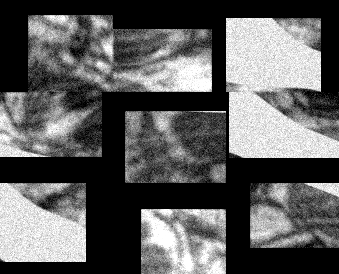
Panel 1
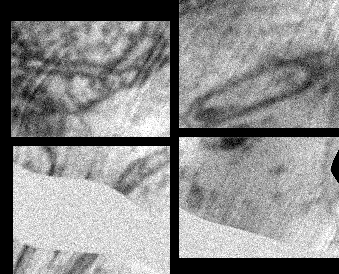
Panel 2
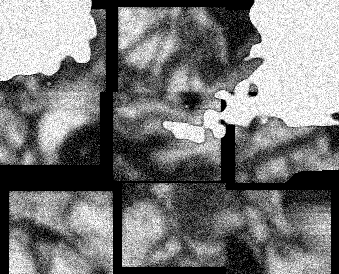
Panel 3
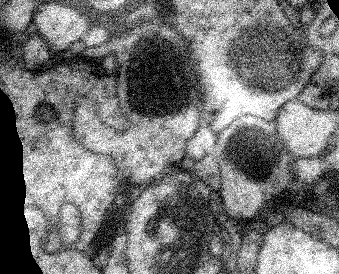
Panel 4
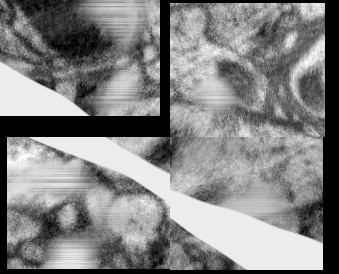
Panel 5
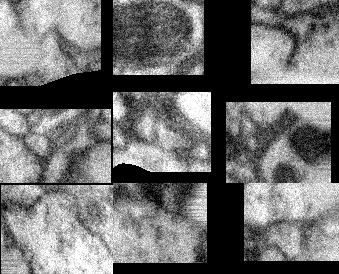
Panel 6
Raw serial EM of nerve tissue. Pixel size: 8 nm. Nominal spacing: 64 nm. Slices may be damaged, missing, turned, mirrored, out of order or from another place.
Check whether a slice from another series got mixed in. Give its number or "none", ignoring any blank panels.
2

